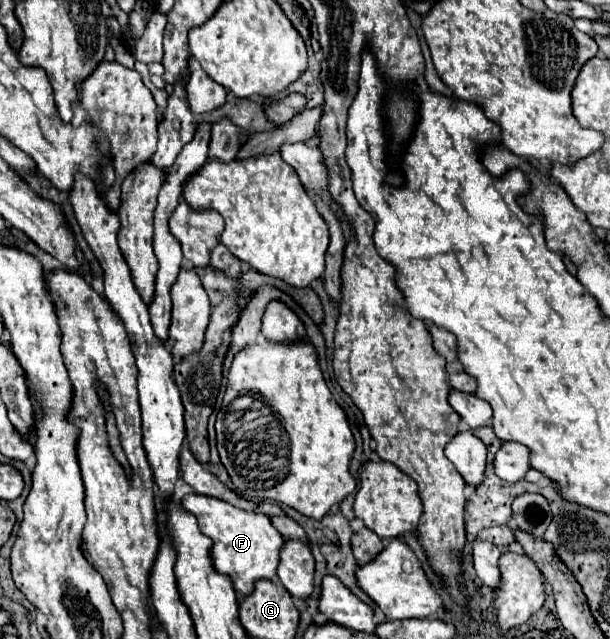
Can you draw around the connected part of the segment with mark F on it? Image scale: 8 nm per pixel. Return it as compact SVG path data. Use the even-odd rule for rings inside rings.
M186 495L182 499L182 505L186 507L186 511L190 511L198 519L200 531L214 541L214 545L212 545L214 567L216 567L216 571L226 573L226 575L230 575L234 579L234 589L238 591L240 597L250 595L254 591L254 583L256 581L260 581L260 579L276 579L276 571L278 571L278 565L280 565L280 551L282 551L286 541L284 541L282 533L276 531L276 527L272 525L268 515L250 513L250 511L238 509L238 507L232 507L226 501L220 501L220 499L214 499L214 497L206 497L206 495Z

